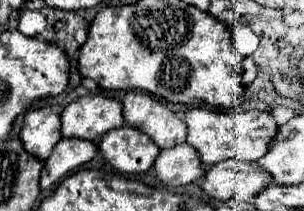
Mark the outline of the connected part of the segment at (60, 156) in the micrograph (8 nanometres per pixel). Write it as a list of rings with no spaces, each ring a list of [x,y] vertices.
[[[61,138],[49,160],[43,166],[41,172],[41,188],[49,188],[51,184],[59,182],[65,174],[69,174],[73,168],[89,162],[97,154],[97,144],[87,140],[75,140],[75,138]]]

